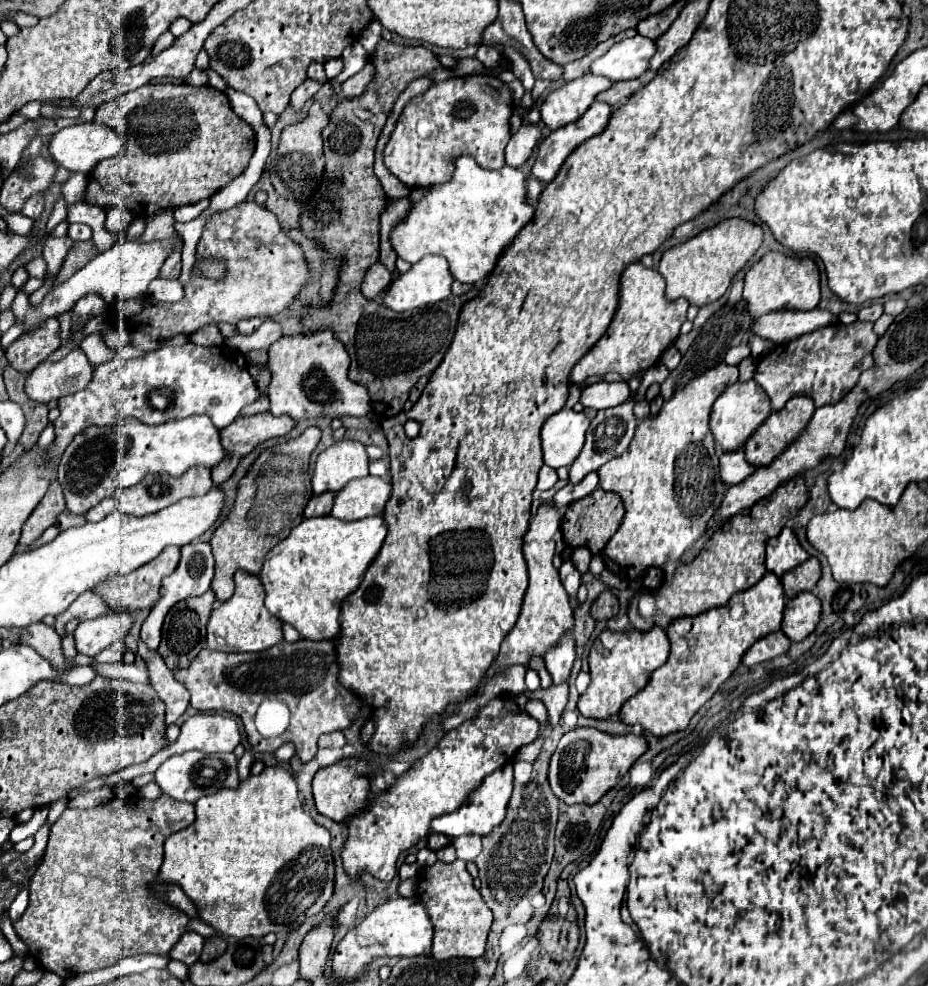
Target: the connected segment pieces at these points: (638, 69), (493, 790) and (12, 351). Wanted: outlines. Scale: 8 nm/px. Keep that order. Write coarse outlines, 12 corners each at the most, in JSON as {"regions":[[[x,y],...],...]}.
{"regions":[[[635,35],[593,61],[591,73],[613,83],[637,79],[655,41]],[[513,765],[493,771],[429,833],[489,835],[505,819]],[[55,317],[23,333],[7,349],[21,373],[33,371],[59,349]]]}

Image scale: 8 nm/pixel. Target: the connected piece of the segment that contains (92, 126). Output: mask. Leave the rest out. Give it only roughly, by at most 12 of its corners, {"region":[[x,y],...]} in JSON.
{"region":[[99,123],[71,125],[49,141],[59,167],[89,173],[123,139]]}

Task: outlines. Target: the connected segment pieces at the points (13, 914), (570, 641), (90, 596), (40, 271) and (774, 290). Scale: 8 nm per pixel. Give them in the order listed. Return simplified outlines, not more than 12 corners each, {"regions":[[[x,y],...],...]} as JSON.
{"regions":[[[25,885],[9,907],[11,921],[25,911],[29,903],[29,888]],[[571,633],[547,651],[545,667],[555,685],[569,679],[575,661]],[[85,591],[65,613],[55,615],[63,638],[71,619],[95,619],[111,609],[93,591]],[[35,257],[25,265],[29,277],[45,279],[47,263]],[[769,251],[745,275],[753,321],[773,309],[815,309],[811,257]]]}

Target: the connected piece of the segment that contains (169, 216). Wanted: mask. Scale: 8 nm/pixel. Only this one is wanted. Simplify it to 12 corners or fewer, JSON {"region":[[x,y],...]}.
{"region":[[161,211],[147,219],[141,241],[173,235],[173,213]]}

